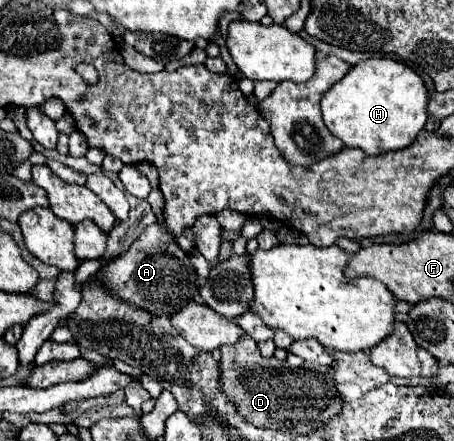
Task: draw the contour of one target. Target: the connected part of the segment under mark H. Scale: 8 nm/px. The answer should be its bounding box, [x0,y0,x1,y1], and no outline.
[321,59,427,155]

